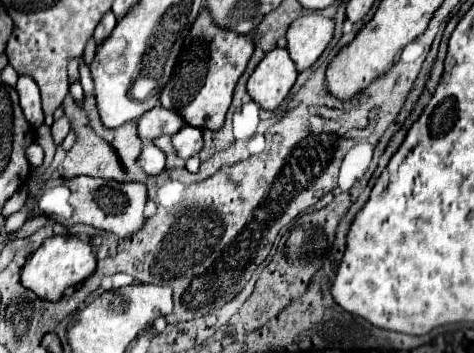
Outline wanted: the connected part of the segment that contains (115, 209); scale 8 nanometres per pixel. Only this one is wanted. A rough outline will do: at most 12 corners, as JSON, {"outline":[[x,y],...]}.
{"outline":[[77,176],[63,180],[75,214],[129,238],[145,224],[147,186]]}

